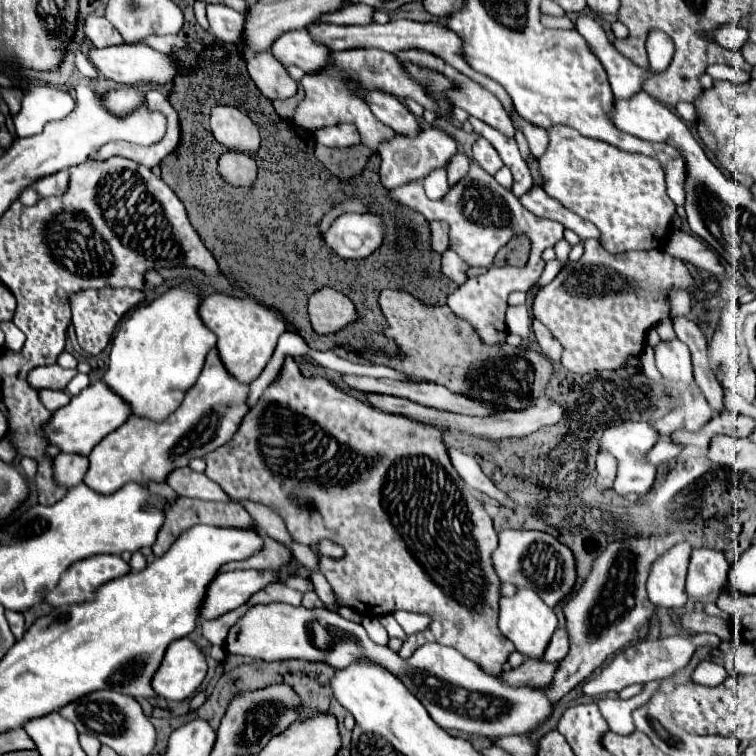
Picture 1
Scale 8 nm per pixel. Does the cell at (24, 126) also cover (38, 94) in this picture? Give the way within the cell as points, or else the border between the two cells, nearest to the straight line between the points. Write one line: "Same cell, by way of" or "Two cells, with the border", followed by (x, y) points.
Same cell, by way of (26, 126)

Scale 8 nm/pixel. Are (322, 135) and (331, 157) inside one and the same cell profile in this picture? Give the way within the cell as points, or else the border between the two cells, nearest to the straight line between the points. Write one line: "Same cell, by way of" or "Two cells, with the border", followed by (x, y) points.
Two cells, with the border (317, 144), (335, 148), (350, 148), (351, 146), (358, 146), (361, 143)

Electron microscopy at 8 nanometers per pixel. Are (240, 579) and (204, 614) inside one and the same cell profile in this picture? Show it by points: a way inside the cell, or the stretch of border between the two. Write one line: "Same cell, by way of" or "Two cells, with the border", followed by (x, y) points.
Same cell, by way of (220, 597)

